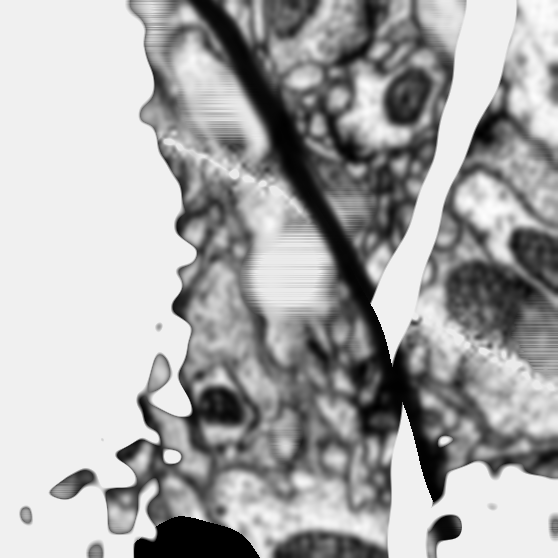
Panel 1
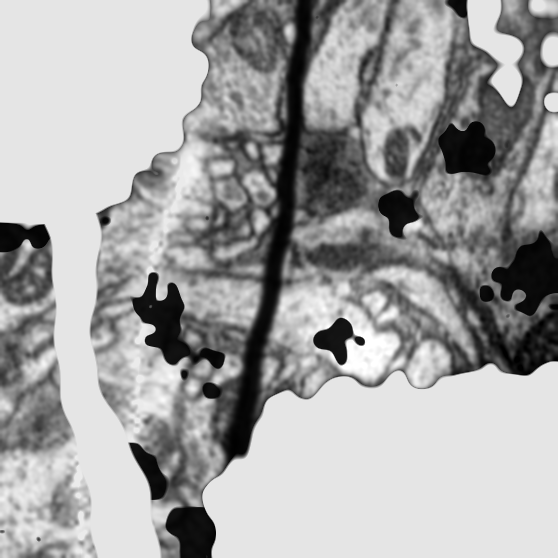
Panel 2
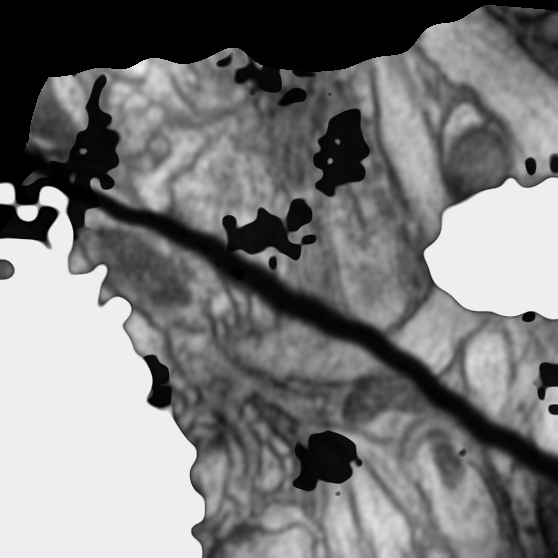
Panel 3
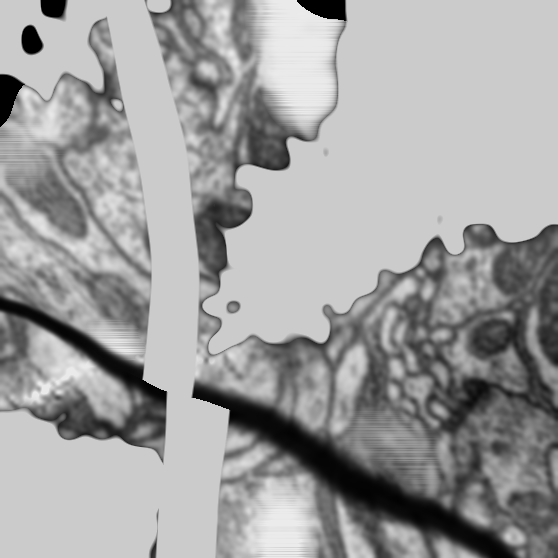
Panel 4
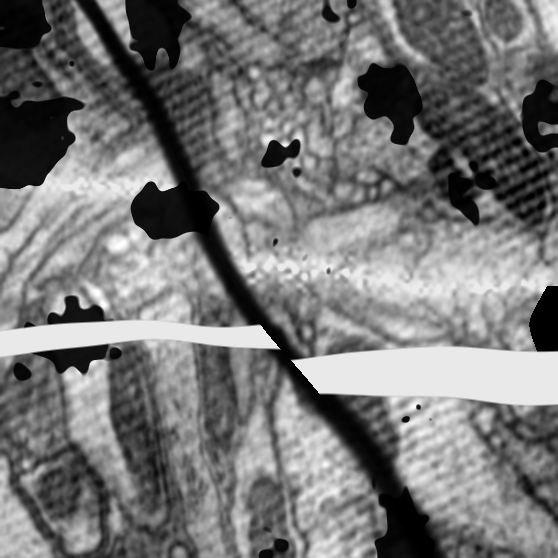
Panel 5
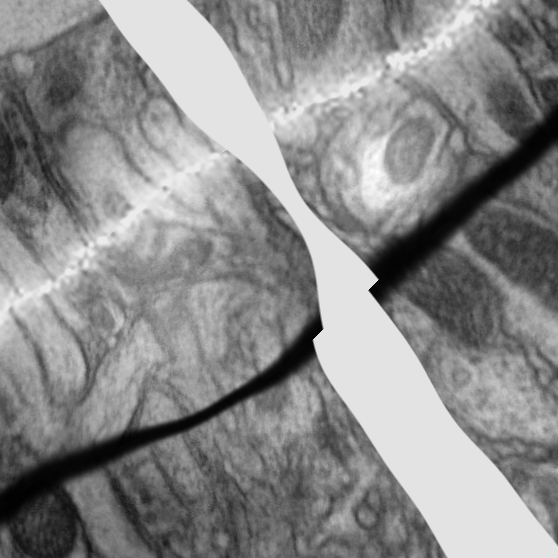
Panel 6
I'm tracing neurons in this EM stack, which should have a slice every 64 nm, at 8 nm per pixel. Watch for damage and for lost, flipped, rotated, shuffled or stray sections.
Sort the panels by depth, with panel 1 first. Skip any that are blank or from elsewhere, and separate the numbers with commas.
1, 6, 3, 2, 4, 5

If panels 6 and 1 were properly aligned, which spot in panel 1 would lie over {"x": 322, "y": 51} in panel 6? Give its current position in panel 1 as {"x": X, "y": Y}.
{"x": 301, "y": 18}

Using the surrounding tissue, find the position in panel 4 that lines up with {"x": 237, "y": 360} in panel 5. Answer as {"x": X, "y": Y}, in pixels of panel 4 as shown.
{"x": 143, "y": 312}

